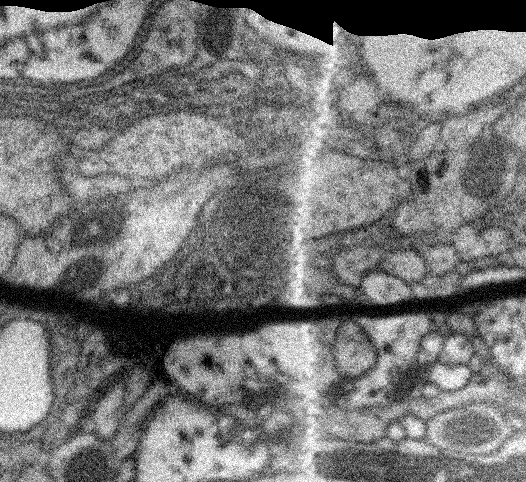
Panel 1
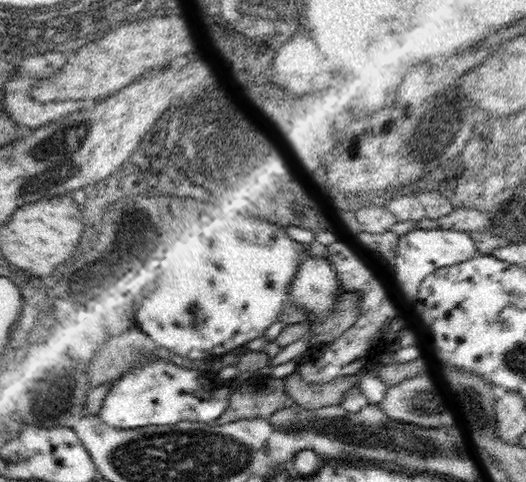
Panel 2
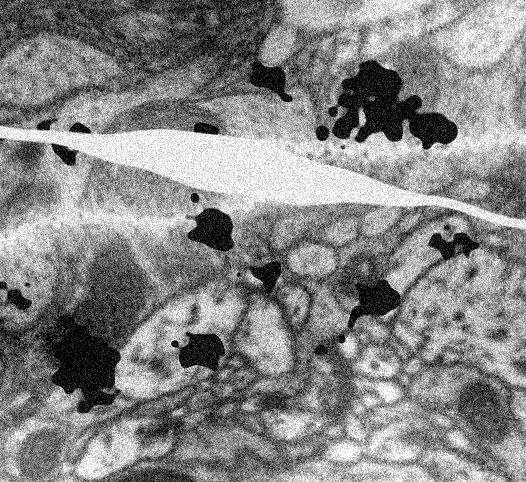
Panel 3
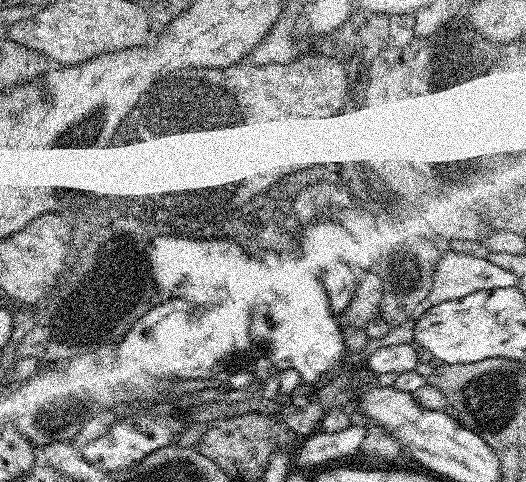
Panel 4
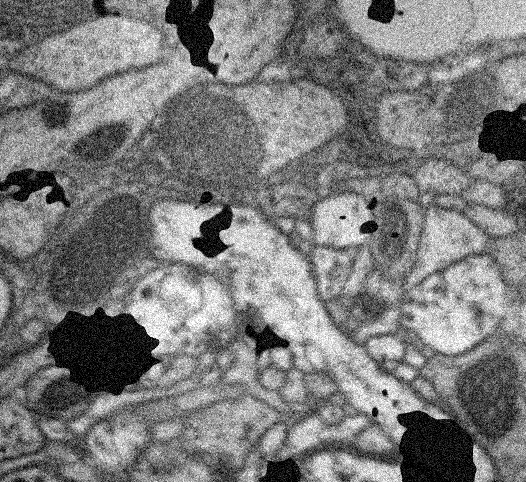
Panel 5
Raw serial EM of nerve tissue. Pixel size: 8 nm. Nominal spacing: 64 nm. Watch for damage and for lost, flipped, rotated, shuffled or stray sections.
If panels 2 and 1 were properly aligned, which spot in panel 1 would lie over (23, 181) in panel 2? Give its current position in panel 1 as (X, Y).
(66, 272)

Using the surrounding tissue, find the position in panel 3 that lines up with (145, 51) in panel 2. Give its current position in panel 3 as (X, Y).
(77, 70)

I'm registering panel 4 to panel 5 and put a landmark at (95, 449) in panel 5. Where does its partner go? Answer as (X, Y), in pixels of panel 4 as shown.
(95, 467)

